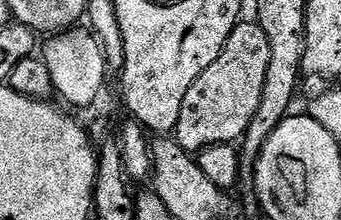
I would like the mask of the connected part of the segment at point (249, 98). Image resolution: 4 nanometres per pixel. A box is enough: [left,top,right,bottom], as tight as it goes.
[173,25,269,153]

